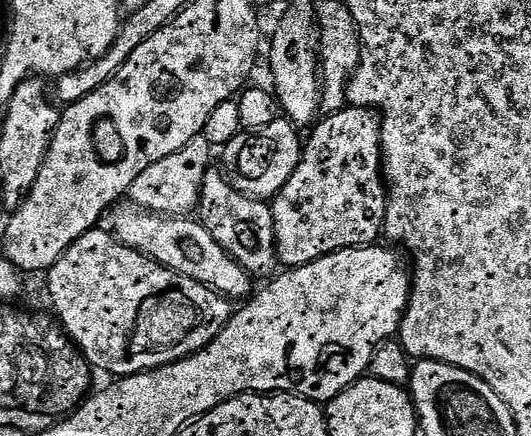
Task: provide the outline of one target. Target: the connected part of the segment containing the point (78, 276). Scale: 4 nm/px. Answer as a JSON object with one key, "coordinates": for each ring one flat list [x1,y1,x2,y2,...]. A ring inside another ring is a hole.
{"coordinates":[[93,230,82,234,68,249,66,254,53,268,48,269,46,279,48,279,48,292,52,295,52,304,56,307,56,312,60,315,59,323,63,331,67,333,73,344,83,352,93,369,101,368,104,372,109,372,112,378,123,378,133,376,139,372,153,372,155,368,161,368,167,364,173,364,179,360,185,360,187,356,192,356,196,352,201,352,214,338,232,320,233,315,227,313,223,318,215,320,214,324,208,318,205,305,197,298,201,291,201,284,198,281,192,281,174,269,159,264,158,261,144,256,138,252,135,247,127,248,127,243,121,242,111,233,104,233,99,230],[168,288,184,292,186,296,196,298,192,301,194,314,198,314,198,320,186,330,182,340,174,344,152,344,152,346,143,346,144,327,146,324,147,304,149,299,158,294,159,291,167,291],[206,331,205,337,196,343,196,338,200,337,202,332]]}

